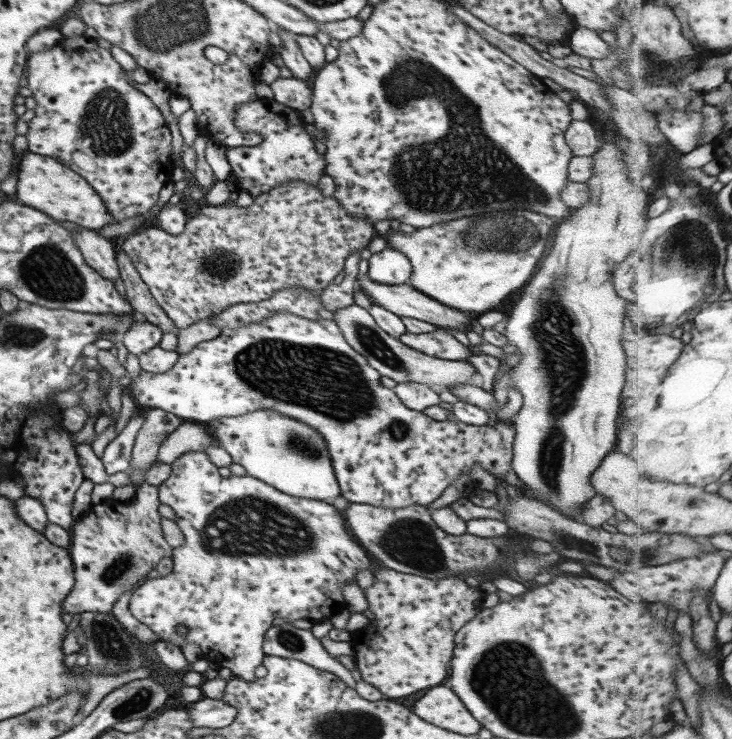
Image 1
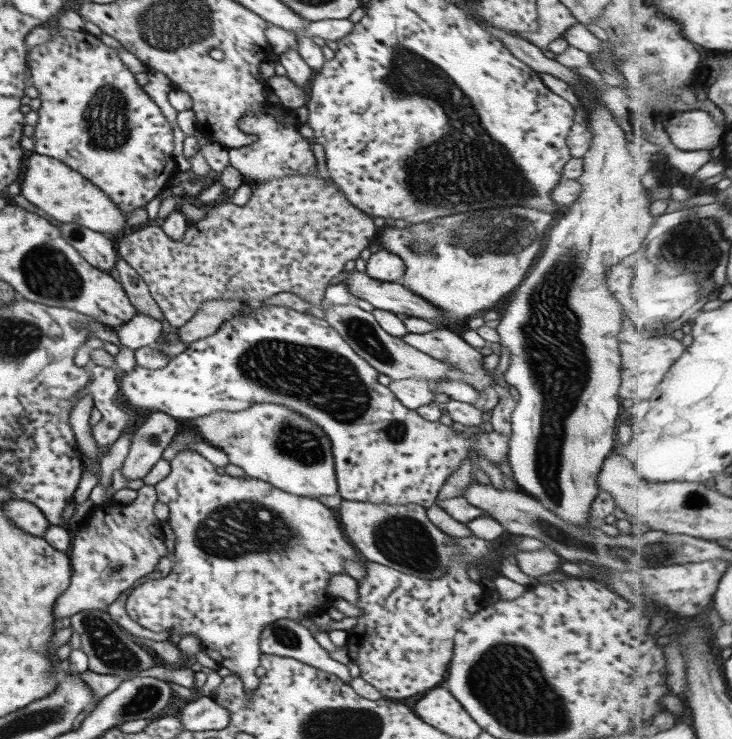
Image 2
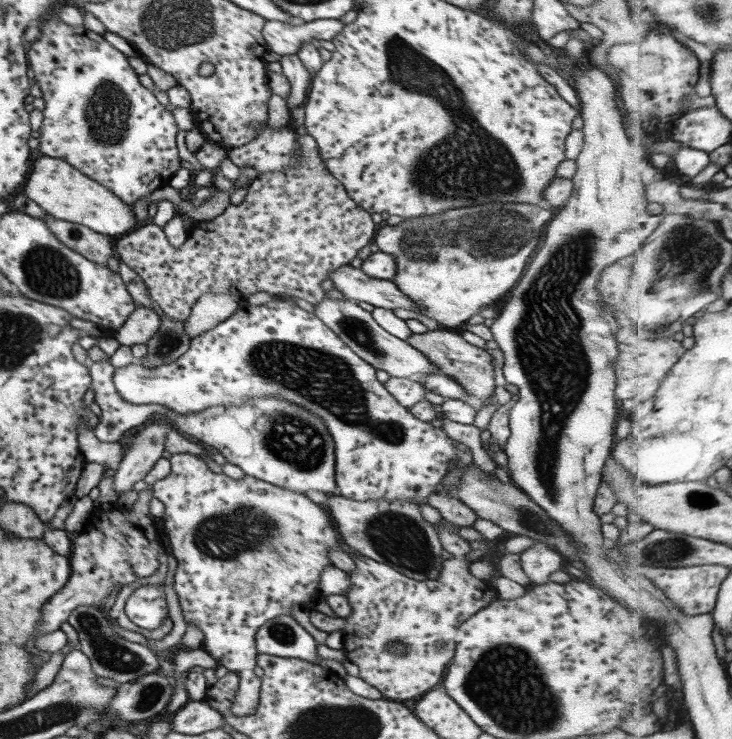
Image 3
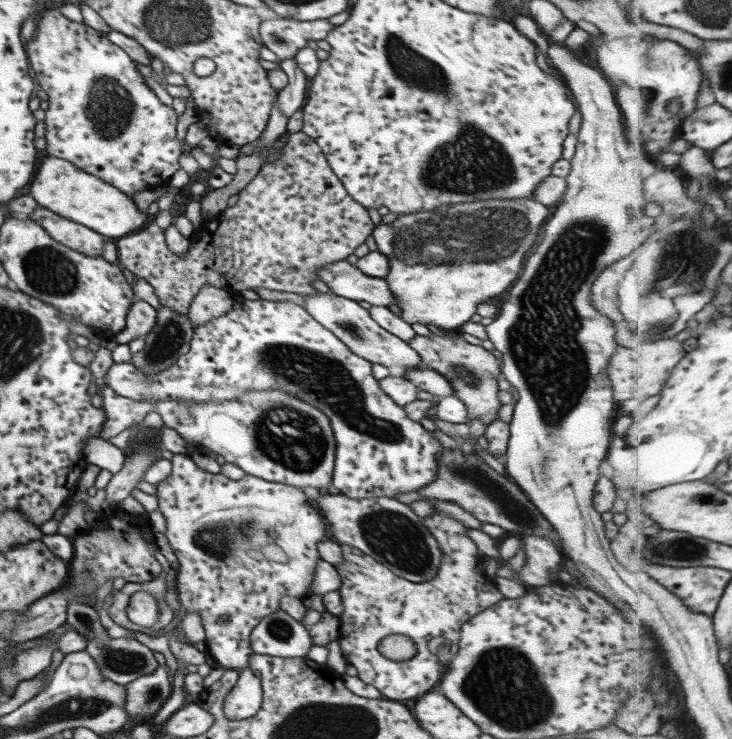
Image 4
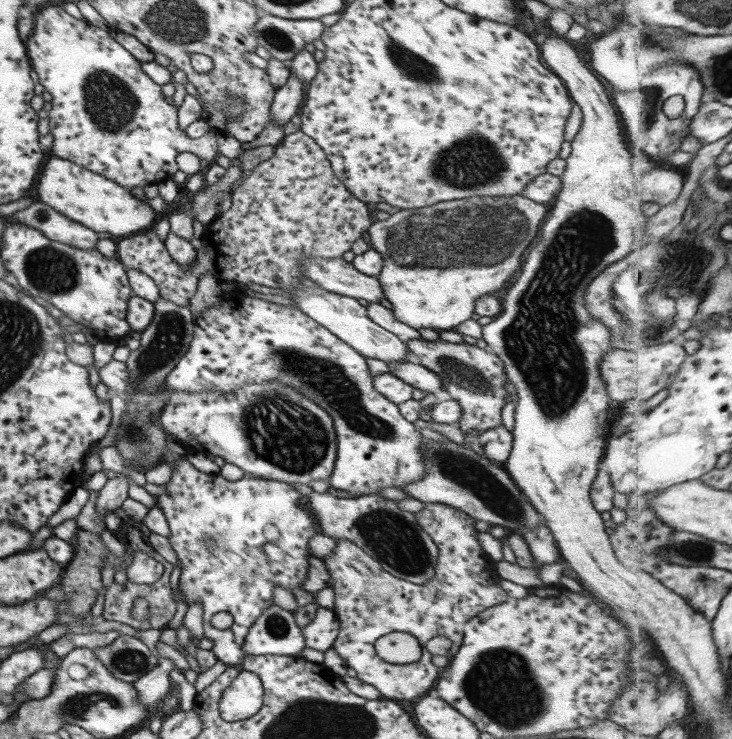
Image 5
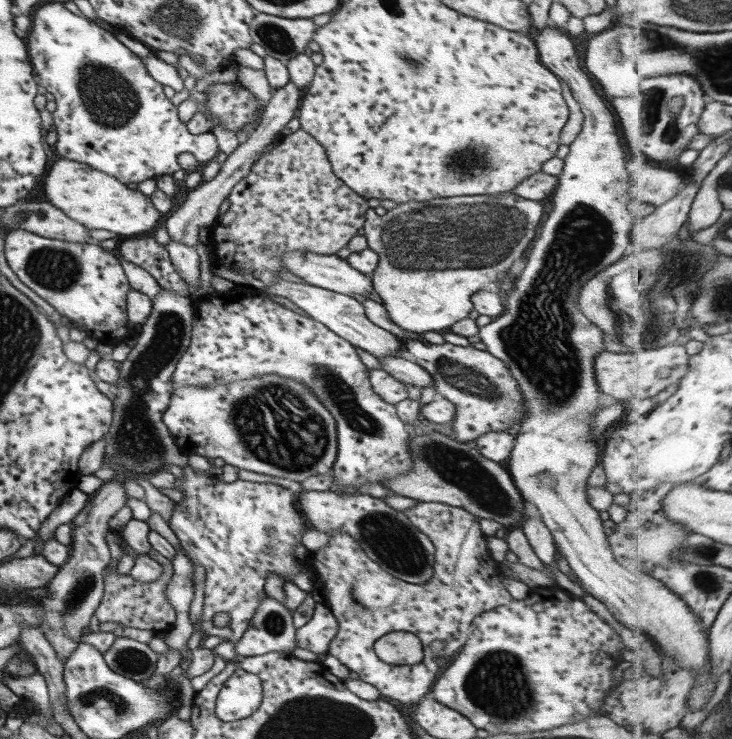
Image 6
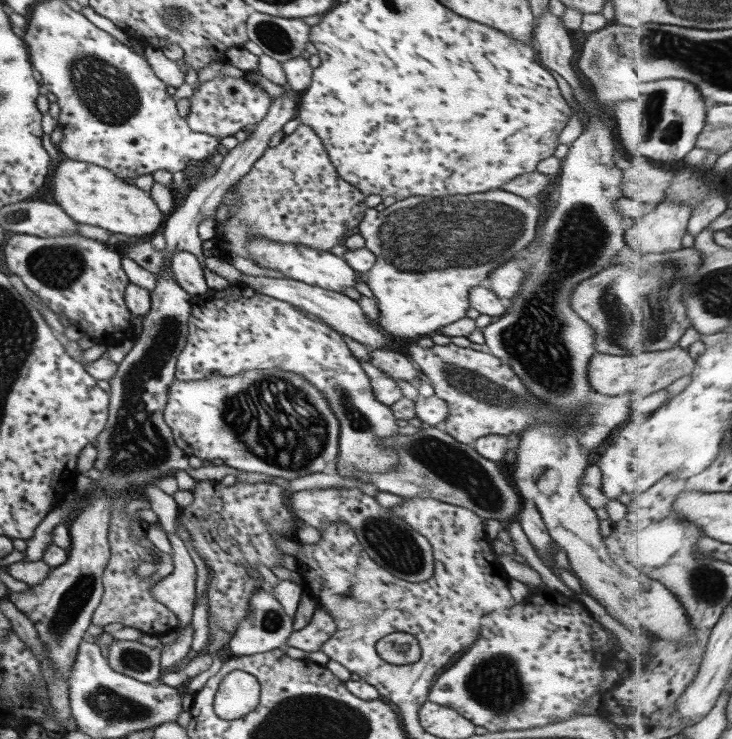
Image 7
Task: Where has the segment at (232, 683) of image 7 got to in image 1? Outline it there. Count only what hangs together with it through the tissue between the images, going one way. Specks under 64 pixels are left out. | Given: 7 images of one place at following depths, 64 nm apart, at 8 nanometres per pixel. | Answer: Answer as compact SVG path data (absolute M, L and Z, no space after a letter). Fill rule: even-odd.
M204 451L183 454L171 464L171 468L172 473L168 480L157 486L158 498L160 504L168 505L174 510L174 522L178 524L182 534L184 534L184 544L179 548L173 549L173 572L164 577L149 579L141 586L135 587L135 591L130 597L128 608L130 608L130 614L138 622L148 626L150 630L154 631L154 634L159 636L159 640L171 642L178 647L184 646L188 642L195 642L200 646L203 658L209 660L211 666L215 664L219 668L230 668L232 674L236 677L256 682L258 672L262 670L263 658L266 655L263 651L265 634L274 623L277 621L293 622L300 619L320 623L332 617L332 614L335 612L340 613L341 610L349 610L343 595L343 586L347 582L355 582L355 574L358 574L359 570L374 570L376 565L380 565L366 554L366 550L360 544L354 542L354 537L347 527L343 513L326 501L289 496L284 492L279 492L264 481L248 475L231 475L229 478L222 478L218 473L218 467L214 465ZM178 625L188 627L189 631L186 637L176 633L176 626Z

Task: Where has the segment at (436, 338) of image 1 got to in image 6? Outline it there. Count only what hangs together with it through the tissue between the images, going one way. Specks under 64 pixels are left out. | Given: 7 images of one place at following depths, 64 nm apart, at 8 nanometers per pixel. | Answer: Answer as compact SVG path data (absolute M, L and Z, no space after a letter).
M418 338L406 342L406 350L416 357L416 362L425 368L433 378L434 388L445 399L455 404L455 419L450 423L456 434L456 440L464 443L477 439L480 435L507 431L510 426L518 427L523 417L523 396L509 368L480 345L457 346L451 343L424 343Z

